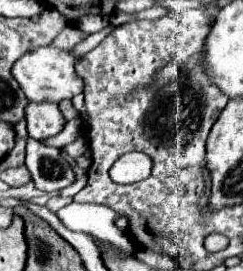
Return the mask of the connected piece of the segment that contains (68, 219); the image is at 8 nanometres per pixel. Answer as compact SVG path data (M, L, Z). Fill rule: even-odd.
M71 202L69 206L61 208L57 212L57 216L71 230L85 232L85 234L91 234L95 238L107 240L107 242L123 248L125 252L133 250L131 238L127 238L127 232L121 232L115 228L113 222L115 222L115 218L119 218L119 214L115 210L111 210L109 206Z

